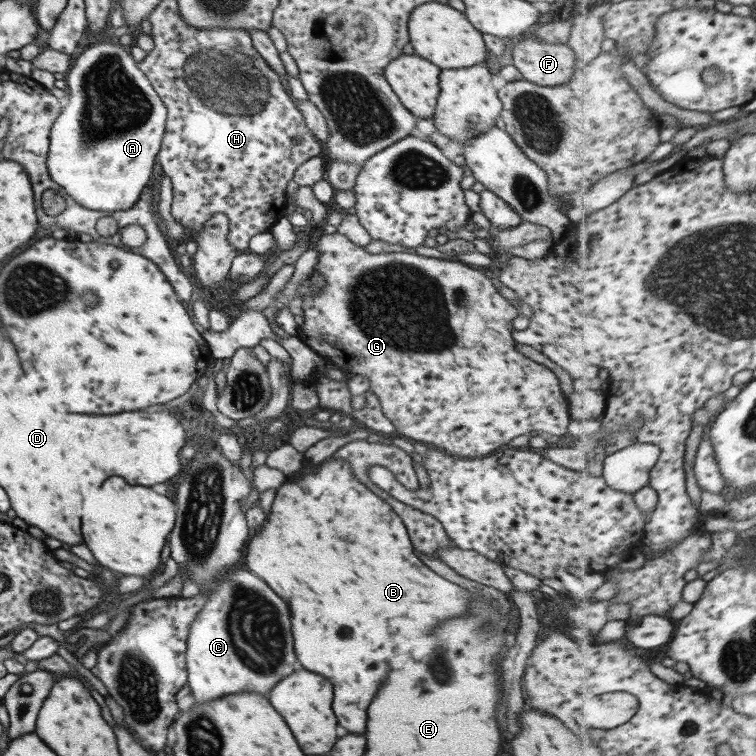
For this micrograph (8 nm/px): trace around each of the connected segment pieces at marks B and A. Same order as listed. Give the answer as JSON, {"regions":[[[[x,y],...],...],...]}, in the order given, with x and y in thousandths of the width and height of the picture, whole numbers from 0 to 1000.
{"regions":[[[[435,603],[422,611],[419,622],[414,622],[411,627],[398,627],[396,632],[390,632],[386,628],[380,630],[374,640],[365,646],[353,685],[348,688],[348,693],[343,696],[336,709],[329,712],[329,716],[324,717],[324,720],[328,725],[324,728],[324,749],[332,758],[345,765],[372,794],[377,794],[377,799],[382,804],[382,812],[388,815],[385,817],[385,836],[388,836],[385,844],[388,844],[386,854],[392,872],[401,885],[417,889],[417,892],[425,892],[427,897],[433,897],[438,902],[438,907],[440,907],[440,942],[446,947],[446,958],[451,963],[456,963],[462,971],[480,974],[480,968],[483,968],[483,939],[485,939],[488,929],[493,926],[499,910],[504,907],[504,902],[509,899],[512,886],[515,886],[512,873],[520,865],[520,854],[515,849],[515,841],[509,841],[504,836],[504,820],[507,817],[517,820],[525,828],[528,828],[528,823],[533,828],[533,820],[538,820],[541,828],[546,825],[546,831],[552,831],[552,844],[557,844],[557,841],[565,841],[583,823],[589,823],[594,817],[602,817],[602,815],[612,815],[618,810],[618,804],[620,804],[620,794],[623,794],[620,783],[606,774],[591,770],[591,767],[575,759],[575,757],[554,742],[554,738],[546,731],[548,726],[540,713],[540,704],[536,701],[528,683],[515,672],[515,667],[509,667],[501,656],[493,653],[488,646],[483,646],[464,627],[462,614],[454,611],[451,606]]],[[[147,52],[144,56],[142,53],[134,53],[134,56],[126,56],[123,58],[115,60],[110,67],[102,74],[98,79],[98,83],[95,87],[93,87],[91,93],[85,98],[85,108],[87,111],[87,123],[90,124],[90,128],[85,132],[83,143],[78,148],[78,152],[75,152],[75,156],[73,160],[70,160],[70,165],[67,165],[66,173],[65,173],[65,200],[62,200],[62,208],[60,208],[60,222],[62,222],[62,230],[65,230],[65,235],[75,243],[79,249],[83,249],[85,254],[83,258],[90,265],[97,265],[104,270],[104,272],[110,272],[110,275],[115,275],[118,278],[128,278],[134,282],[139,280],[155,280],[155,278],[168,278],[181,267],[181,262],[187,259],[187,254],[189,254],[189,249],[194,246],[194,241],[197,241],[197,235],[200,235],[200,225],[202,225],[202,216],[205,214],[206,204],[212,194],[212,188],[216,180],[216,173],[218,169],[218,157],[220,157],[220,147],[218,140],[210,134],[210,127],[205,124],[205,119],[202,119],[200,111],[197,111],[197,106],[194,106],[194,102],[184,90],[181,90],[181,85],[179,85],[179,81],[176,77],[173,77],[173,71],[171,71],[171,62],[160,61],[160,58],[155,58],[155,54],[152,52]]]]}

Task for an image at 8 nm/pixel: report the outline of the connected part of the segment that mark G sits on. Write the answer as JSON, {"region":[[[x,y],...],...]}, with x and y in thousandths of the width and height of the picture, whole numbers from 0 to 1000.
{"region":[[[446,308],[425,311],[417,323],[421,333],[419,347],[414,358],[422,358],[430,369],[430,376],[419,384],[419,389],[401,389],[398,392],[401,410],[401,431],[396,433],[394,444],[405,458],[414,462],[425,474],[435,476],[446,489],[463,496],[478,496],[488,501],[488,515],[501,530],[504,545],[517,557],[525,575],[545,586],[557,586],[565,593],[586,595],[597,603],[612,606],[640,604],[646,598],[656,598],[660,591],[673,587],[681,577],[689,574],[704,575],[721,571],[751,582],[763,575],[755,563],[751,534],[745,524],[734,495],[721,484],[694,472],[680,458],[676,425],[685,418],[687,410],[671,396],[663,393],[656,378],[639,358],[623,356],[607,344],[595,341],[571,341],[557,339],[552,333],[538,335],[534,331],[513,335],[488,336],[480,325],[471,325],[455,311]]]}

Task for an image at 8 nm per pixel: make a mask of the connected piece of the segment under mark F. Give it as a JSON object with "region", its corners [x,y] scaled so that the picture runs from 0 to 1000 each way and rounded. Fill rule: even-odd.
{"region":[[[698,44],[680,54],[676,85],[692,106],[710,114],[747,111],[758,98],[761,73],[749,58],[716,56]]]}

